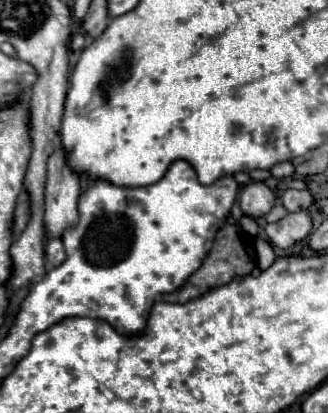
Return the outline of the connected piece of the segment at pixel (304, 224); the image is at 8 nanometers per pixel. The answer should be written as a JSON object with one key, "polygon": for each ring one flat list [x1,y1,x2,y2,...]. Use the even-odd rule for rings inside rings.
{"polygon":[[298,211,298,213,288,213,282,221,268,225,266,235,274,247,288,249,294,243,308,237,310,229,312,229,312,219,308,211]]}

